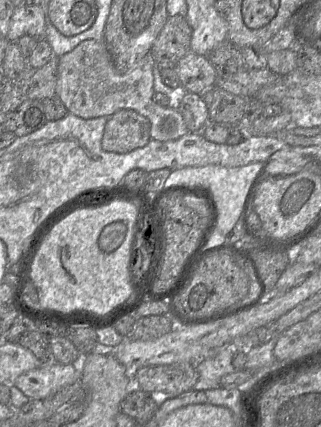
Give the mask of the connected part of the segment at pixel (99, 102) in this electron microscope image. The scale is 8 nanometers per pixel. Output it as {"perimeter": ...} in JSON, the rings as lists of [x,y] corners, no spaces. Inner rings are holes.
{"perimeter":[[[86,40],[59,57],[56,96],[69,113],[82,119],[112,116],[122,109],[133,110],[150,122],[152,140],[176,140],[189,133],[189,130],[181,113],[175,108],[175,100],[172,106],[167,107],[153,101],[154,64],[152,56],[148,53],[130,70],[120,71],[103,41]]]}

